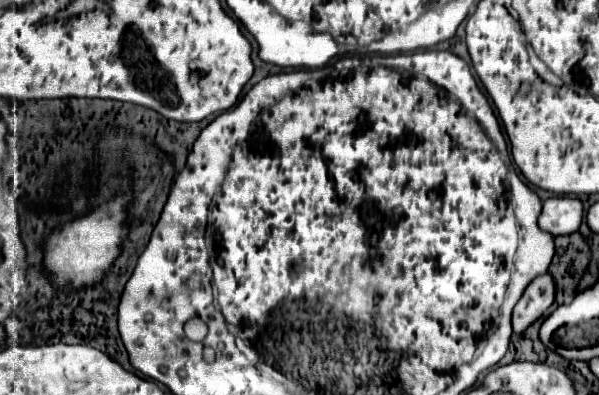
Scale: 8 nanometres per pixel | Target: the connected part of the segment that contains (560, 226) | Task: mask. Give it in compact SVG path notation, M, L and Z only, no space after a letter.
M568 196L548 198L538 218L538 226L550 232L552 236L572 234L580 228L580 222L582 222L582 202L578 198Z

